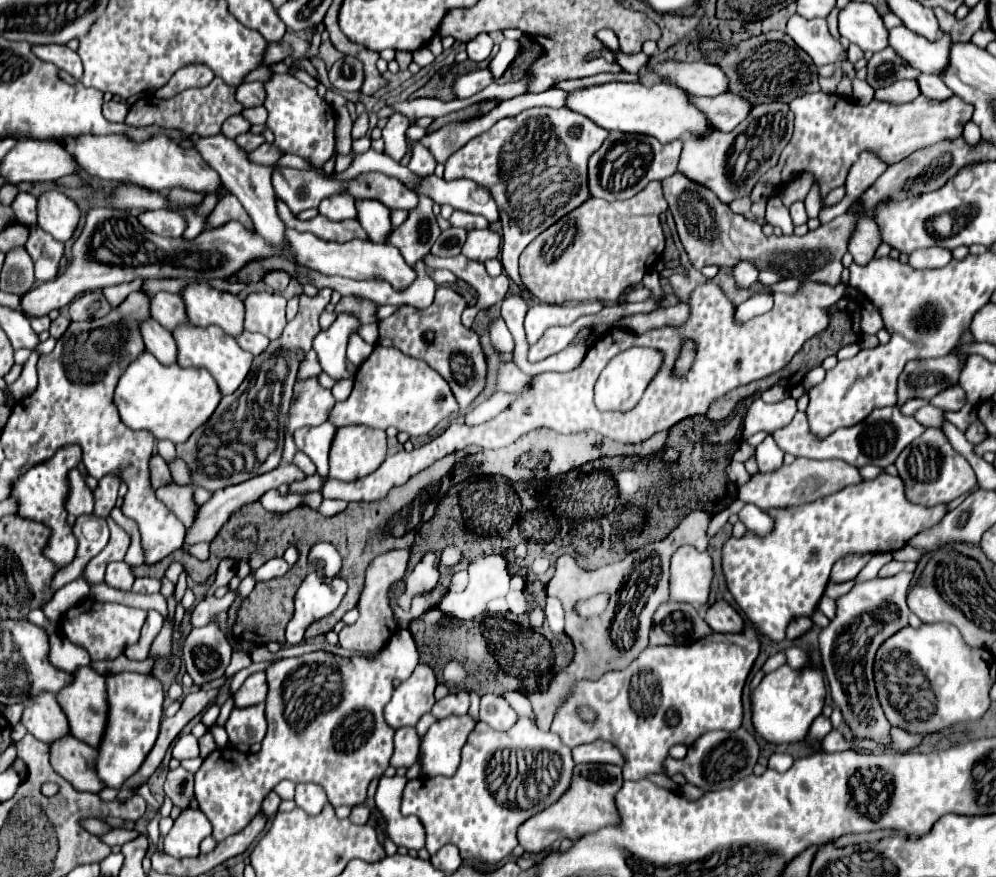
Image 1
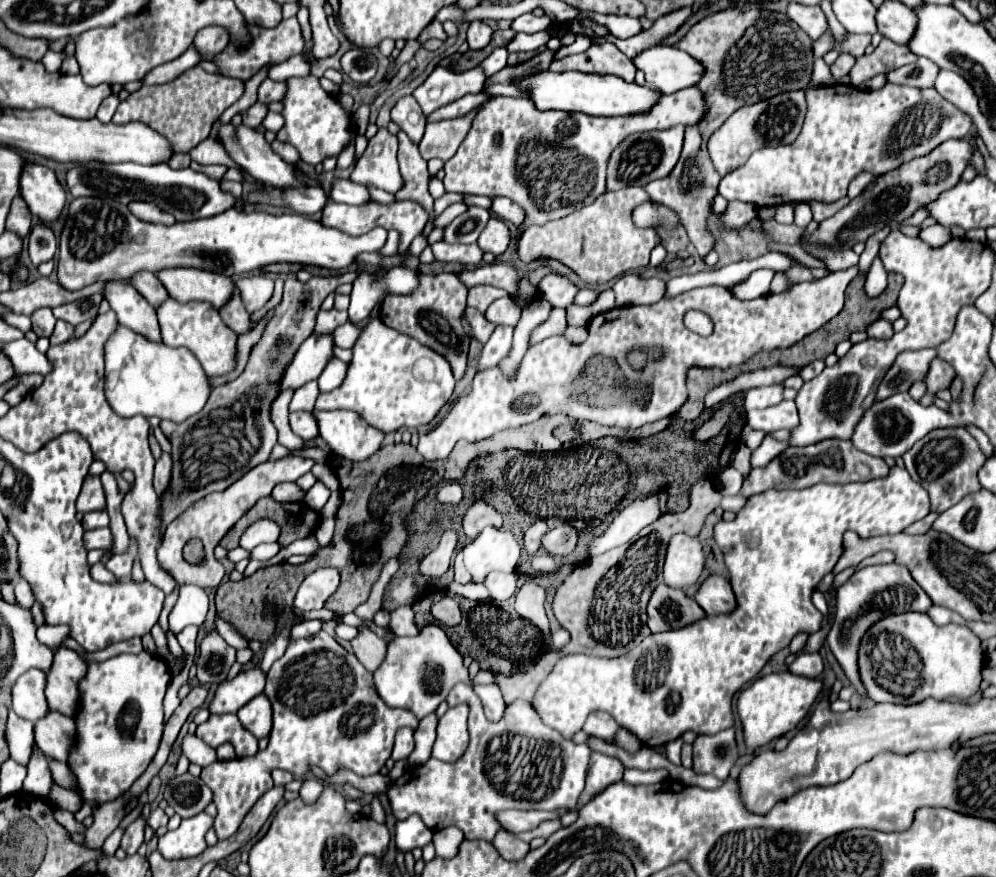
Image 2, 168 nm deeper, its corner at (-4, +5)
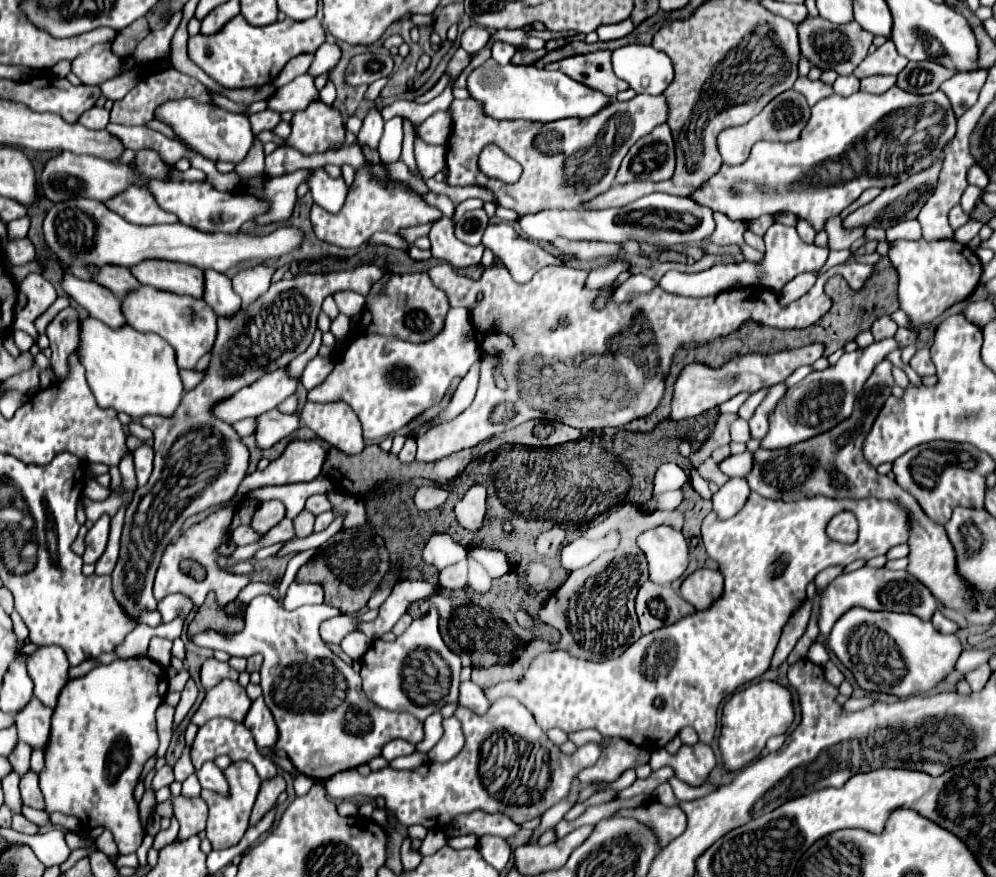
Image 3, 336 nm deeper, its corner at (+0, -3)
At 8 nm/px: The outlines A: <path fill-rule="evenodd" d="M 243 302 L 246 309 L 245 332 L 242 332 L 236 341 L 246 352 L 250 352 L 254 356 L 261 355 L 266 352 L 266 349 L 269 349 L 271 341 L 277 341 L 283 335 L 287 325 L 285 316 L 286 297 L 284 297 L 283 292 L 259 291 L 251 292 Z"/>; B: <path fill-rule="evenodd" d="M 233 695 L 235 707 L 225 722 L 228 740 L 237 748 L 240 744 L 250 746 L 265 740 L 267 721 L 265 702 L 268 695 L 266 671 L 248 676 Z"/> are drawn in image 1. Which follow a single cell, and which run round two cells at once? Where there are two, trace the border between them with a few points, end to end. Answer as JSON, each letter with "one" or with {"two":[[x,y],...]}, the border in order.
{"A":{"two":[[245,331],[261,333],[270,342]]},"B":{"two":[[264,703],[258,702],[250,706],[235,707]]}}

